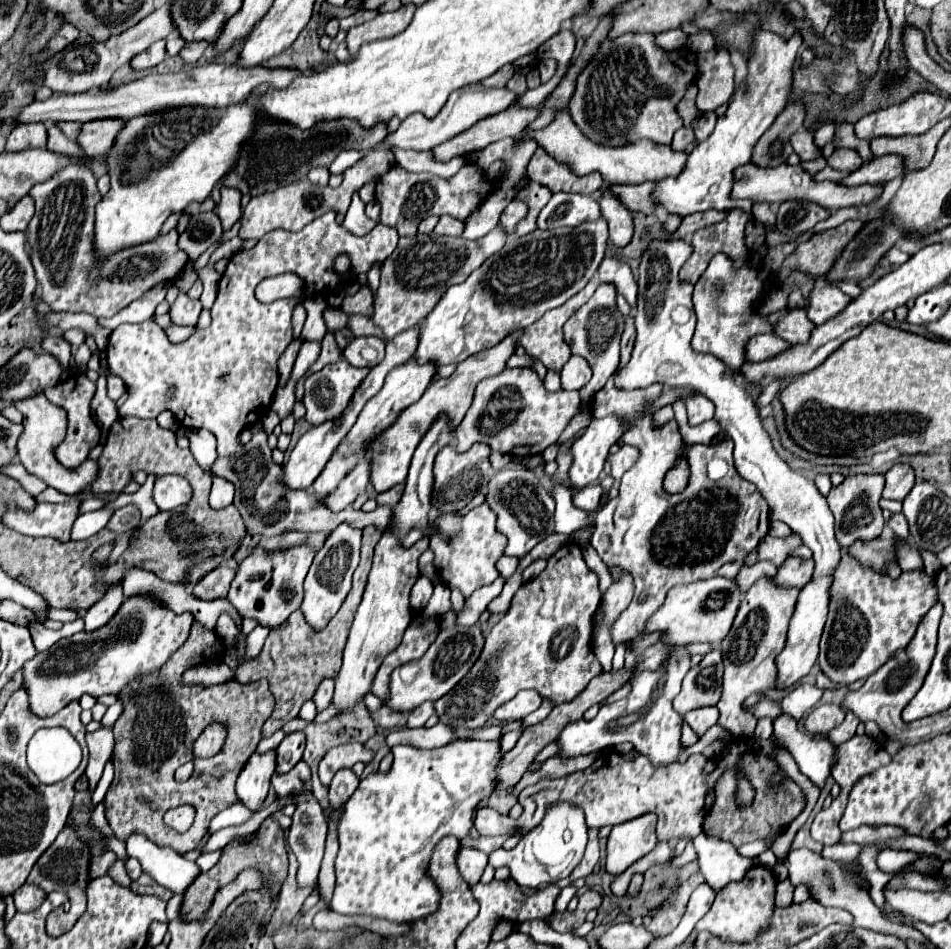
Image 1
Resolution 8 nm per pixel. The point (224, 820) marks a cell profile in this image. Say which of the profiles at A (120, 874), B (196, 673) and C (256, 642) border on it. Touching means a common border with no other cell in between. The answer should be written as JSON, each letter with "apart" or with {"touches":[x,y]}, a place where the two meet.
{"A":"apart","B":"apart","C":"apart"}

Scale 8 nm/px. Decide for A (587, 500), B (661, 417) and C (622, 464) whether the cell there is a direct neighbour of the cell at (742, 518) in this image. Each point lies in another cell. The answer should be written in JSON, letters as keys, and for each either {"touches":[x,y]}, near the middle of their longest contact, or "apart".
{"A":{"touches":[598,507]},"B":{"touches":[661,426]},"C":{"touches":[635,460]}}

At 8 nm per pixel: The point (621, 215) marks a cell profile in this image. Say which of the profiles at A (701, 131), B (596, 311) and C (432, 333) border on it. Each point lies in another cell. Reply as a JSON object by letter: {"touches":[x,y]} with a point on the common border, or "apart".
{"A":"apart","B":"apart","C":{"touches":[607,227]}}

